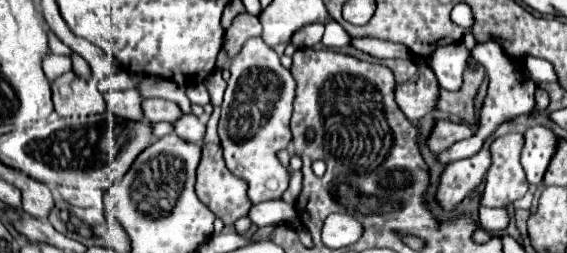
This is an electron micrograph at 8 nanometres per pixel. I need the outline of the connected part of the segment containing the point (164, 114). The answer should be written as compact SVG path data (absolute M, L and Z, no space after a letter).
M146 98L142 102L142 110L144 110L144 116L146 120L150 122L176 122L180 116L182 116L182 110L178 104L170 102L170 100L162 100L162 98Z

